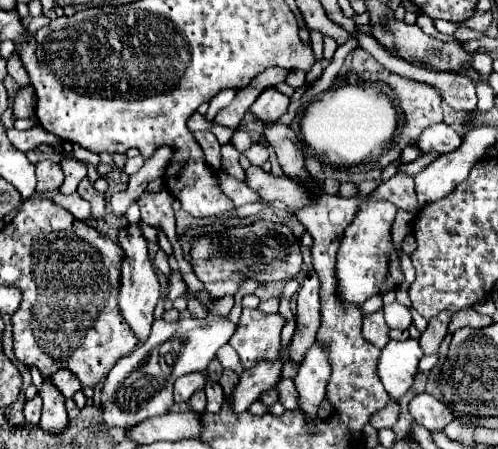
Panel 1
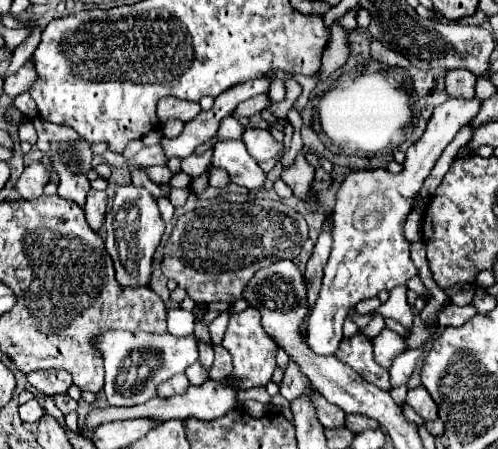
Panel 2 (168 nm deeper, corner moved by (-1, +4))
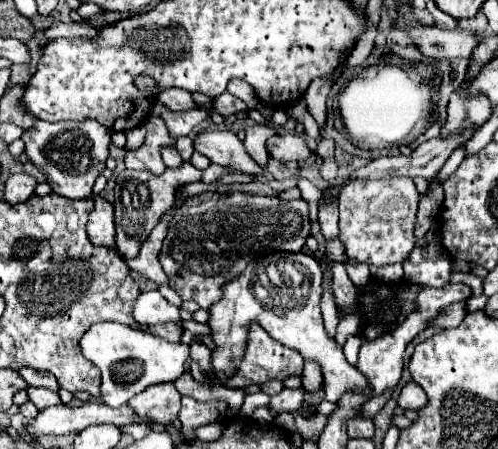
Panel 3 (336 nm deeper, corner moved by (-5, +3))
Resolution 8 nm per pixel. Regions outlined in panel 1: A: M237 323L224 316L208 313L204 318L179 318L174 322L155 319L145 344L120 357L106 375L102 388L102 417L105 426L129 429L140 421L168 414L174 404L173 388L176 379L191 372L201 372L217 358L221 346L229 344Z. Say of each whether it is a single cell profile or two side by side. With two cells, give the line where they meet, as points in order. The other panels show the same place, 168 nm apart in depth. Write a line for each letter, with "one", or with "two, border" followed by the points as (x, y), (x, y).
A: one

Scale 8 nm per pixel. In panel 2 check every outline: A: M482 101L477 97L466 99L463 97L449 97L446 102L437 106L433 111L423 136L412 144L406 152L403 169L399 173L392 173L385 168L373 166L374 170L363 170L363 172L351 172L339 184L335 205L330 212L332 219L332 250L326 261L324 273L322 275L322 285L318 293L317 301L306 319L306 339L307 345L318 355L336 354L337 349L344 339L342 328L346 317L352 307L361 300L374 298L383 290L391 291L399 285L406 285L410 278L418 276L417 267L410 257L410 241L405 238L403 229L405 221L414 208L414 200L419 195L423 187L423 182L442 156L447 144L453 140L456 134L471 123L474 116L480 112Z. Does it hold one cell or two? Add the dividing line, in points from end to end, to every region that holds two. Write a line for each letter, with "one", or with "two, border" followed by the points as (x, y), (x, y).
A: one

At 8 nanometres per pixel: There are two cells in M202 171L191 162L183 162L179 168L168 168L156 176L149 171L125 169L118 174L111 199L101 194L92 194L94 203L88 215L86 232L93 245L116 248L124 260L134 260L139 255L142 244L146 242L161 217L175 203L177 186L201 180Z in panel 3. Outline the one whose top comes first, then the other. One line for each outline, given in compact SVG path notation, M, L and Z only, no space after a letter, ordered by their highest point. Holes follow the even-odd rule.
M183 162L179 168L168 168L159 176L149 173L149 171L127 168L118 174L112 197L116 230L114 240L115 248L124 260L134 260L139 255L142 244L146 242L161 217L173 207L177 186L200 181L201 174L202 171L191 162Z
M92 194L94 203L88 215L86 232L93 245L115 248L116 230L114 223L114 206L111 199L101 194Z

